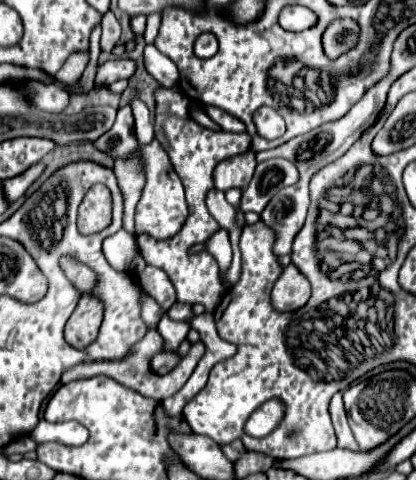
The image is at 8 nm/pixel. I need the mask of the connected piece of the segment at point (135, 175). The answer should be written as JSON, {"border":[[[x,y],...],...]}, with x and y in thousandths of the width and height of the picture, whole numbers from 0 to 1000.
{"border":[[[320,327],[310,340],[276,335],[276,369],[296,406],[296,477],[329,494],[325,485],[325,427],[344,394],[344,356],[334,356],[334,335]]]}

